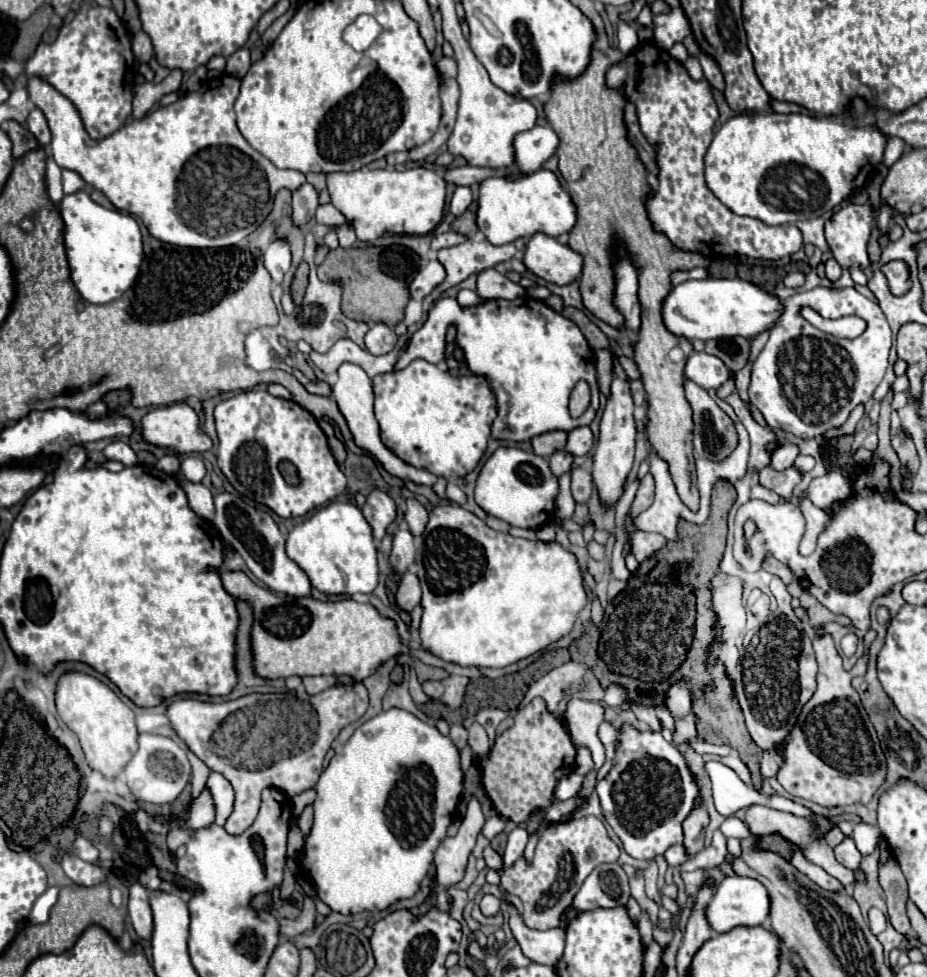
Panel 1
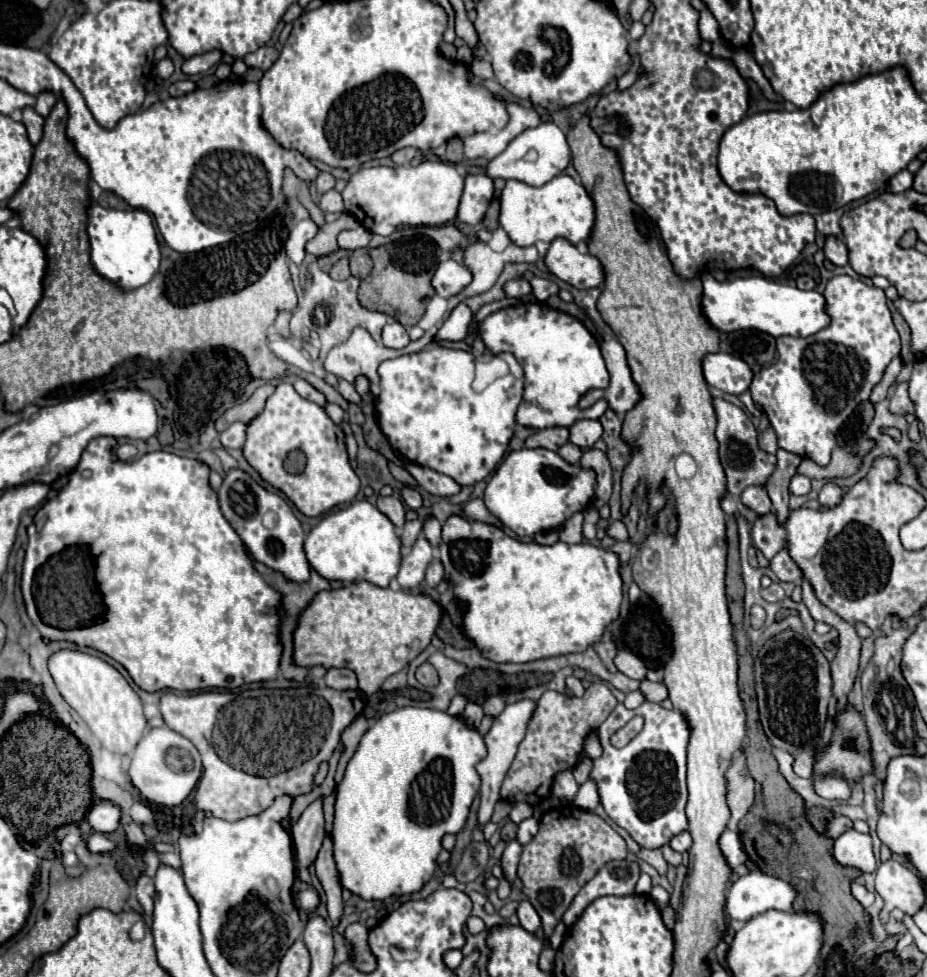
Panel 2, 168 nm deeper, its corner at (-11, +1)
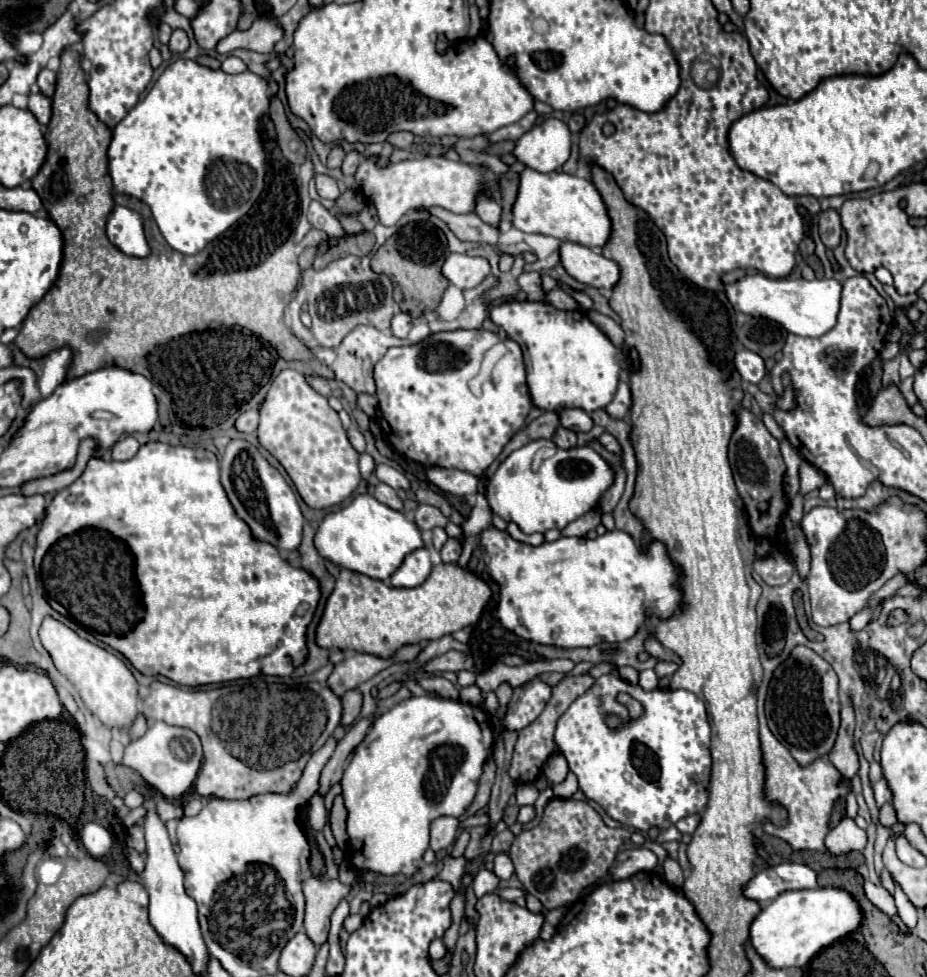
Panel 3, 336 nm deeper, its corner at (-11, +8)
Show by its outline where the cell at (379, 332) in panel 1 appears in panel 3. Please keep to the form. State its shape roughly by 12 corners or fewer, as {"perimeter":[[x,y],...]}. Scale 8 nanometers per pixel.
{"perimeter":[[408,313],[392,317],[390,329],[394,337],[406,339],[412,327]]}

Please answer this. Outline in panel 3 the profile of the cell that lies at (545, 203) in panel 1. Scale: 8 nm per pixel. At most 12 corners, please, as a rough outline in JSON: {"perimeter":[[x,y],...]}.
{"perimeter":[[564,171],[520,173],[512,225],[602,247],[596,187]]}

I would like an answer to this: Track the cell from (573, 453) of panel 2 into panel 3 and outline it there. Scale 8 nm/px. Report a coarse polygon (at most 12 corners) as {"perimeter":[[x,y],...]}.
{"perimeter":[[558,427],[552,441],[560,449],[576,447],[576,433]]}

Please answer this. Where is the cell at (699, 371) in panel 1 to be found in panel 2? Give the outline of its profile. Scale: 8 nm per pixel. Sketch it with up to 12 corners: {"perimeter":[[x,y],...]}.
{"perimeter":[[708,354],[704,376],[712,388],[742,394],[750,366],[732,354]]}

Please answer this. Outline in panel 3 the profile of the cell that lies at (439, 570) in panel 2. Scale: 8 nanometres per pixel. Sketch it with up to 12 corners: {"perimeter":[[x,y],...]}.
{"perimeter":[[448,539],[440,551],[442,563],[456,563],[460,541]]}

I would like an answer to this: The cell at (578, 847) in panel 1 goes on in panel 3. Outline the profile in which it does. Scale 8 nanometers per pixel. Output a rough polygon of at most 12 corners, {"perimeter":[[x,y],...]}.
{"perimeter":[[552,799],[510,859],[526,893],[568,907],[606,875],[626,829]]}

